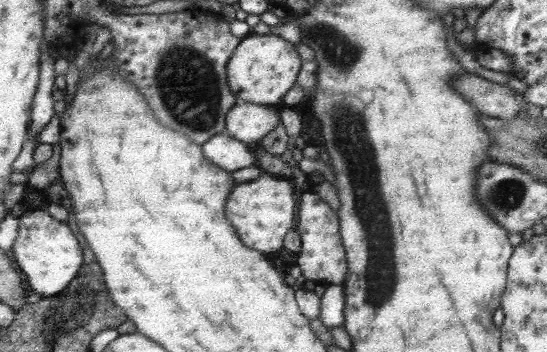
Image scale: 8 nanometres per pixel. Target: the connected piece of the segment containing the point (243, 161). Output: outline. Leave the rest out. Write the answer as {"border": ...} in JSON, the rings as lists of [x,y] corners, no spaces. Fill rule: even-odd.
{"border":[[[226,133],[211,136],[201,146],[203,156],[211,161],[211,164],[218,165],[227,172],[241,170],[257,162],[257,158],[249,152],[245,143]]]}

